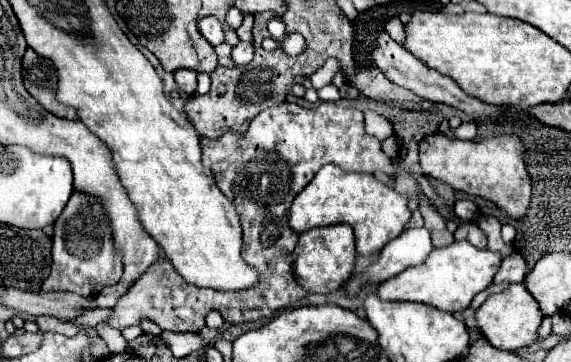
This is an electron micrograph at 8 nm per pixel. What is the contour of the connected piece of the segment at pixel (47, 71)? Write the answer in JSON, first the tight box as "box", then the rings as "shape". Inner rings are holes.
{"box":[23,48,77,120],"shape":[[[27,48],[23,56],[23,84],[27,92],[51,114],[73,120],[77,118],[77,112],[71,106],[65,106],[57,102],[55,90],[57,90],[57,72],[53,64],[47,58],[41,58],[37,52]]]}

